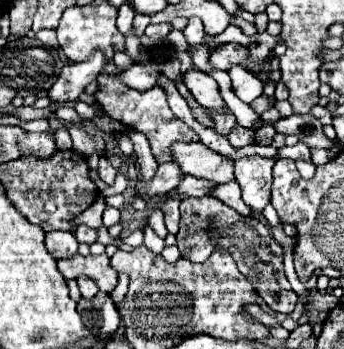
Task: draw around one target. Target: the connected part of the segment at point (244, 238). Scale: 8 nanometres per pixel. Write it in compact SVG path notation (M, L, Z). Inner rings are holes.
M193 197L181 201L181 220L176 245L181 251L183 259L189 259L193 263L203 263L213 253L213 243L209 239L209 227L217 227L221 235L221 247L227 249L231 255L235 255L239 271L251 281L253 289L263 297L263 301L277 313L293 313L297 295L291 289L291 283L287 281L283 273L283 251L281 245L271 237L269 229L257 219L257 217L243 217L225 203L221 203L217 197Z

